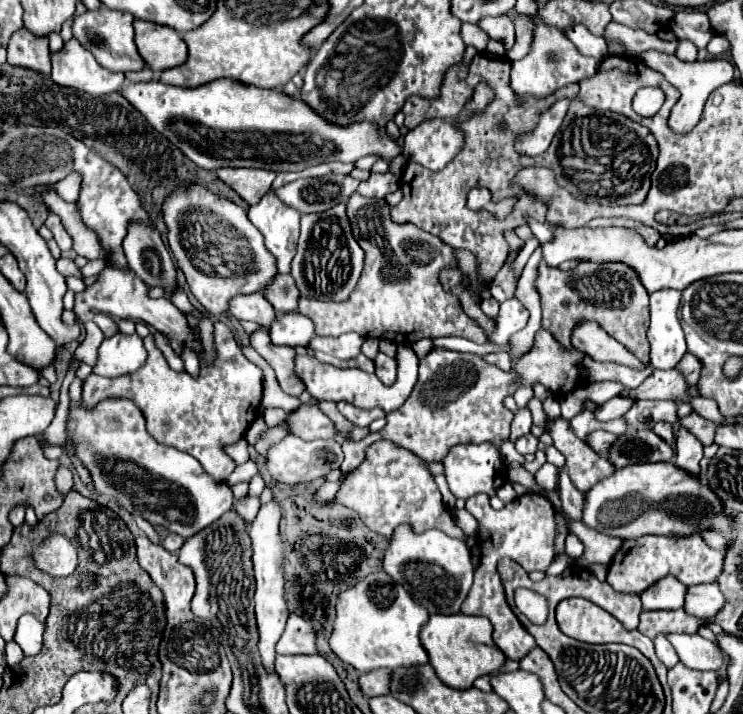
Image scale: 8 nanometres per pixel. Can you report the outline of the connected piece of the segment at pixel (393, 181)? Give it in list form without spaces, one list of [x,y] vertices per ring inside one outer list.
[[[372,172],[370,178],[362,180],[360,186],[358,186],[358,192],[362,196],[368,196],[368,198],[384,198],[386,194],[394,192],[396,188],[400,186],[400,178],[394,176],[394,174],[378,174],[378,172]]]

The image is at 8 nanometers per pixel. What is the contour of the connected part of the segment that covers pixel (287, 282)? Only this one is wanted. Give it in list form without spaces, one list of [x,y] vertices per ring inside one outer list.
[[[276,274],[274,280],[262,288],[262,296],[274,306],[276,312],[282,314],[282,312],[292,312],[298,308],[300,292],[290,274],[286,276]]]

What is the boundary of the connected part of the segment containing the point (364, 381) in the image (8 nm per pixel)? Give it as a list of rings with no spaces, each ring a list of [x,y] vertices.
[[[398,344],[398,358],[396,360],[398,360],[398,380],[394,386],[384,386],[376,378],[376,374],[366,374],[358,368],[336,368],[332,364],[320,362],[308,354],[294,358],[294,372],[304,382],[306,392],[316,400],[332,400],[332,402],[344,400],[344,402],[350,402],[356,408],[364,408],[364,410],[378,406],[388,414],[406,402],[406,398],[410,396],[410,392],[418,380],[418,358],[416,358],[410,344]]]

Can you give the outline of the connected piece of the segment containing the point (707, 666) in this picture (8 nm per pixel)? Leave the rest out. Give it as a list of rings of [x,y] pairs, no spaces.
[[[670,634],[668,640],[676,648],[684,666],[694,670],[720,670],[724,664],[724,652],[714,640],[706,640],[698,634]]]

